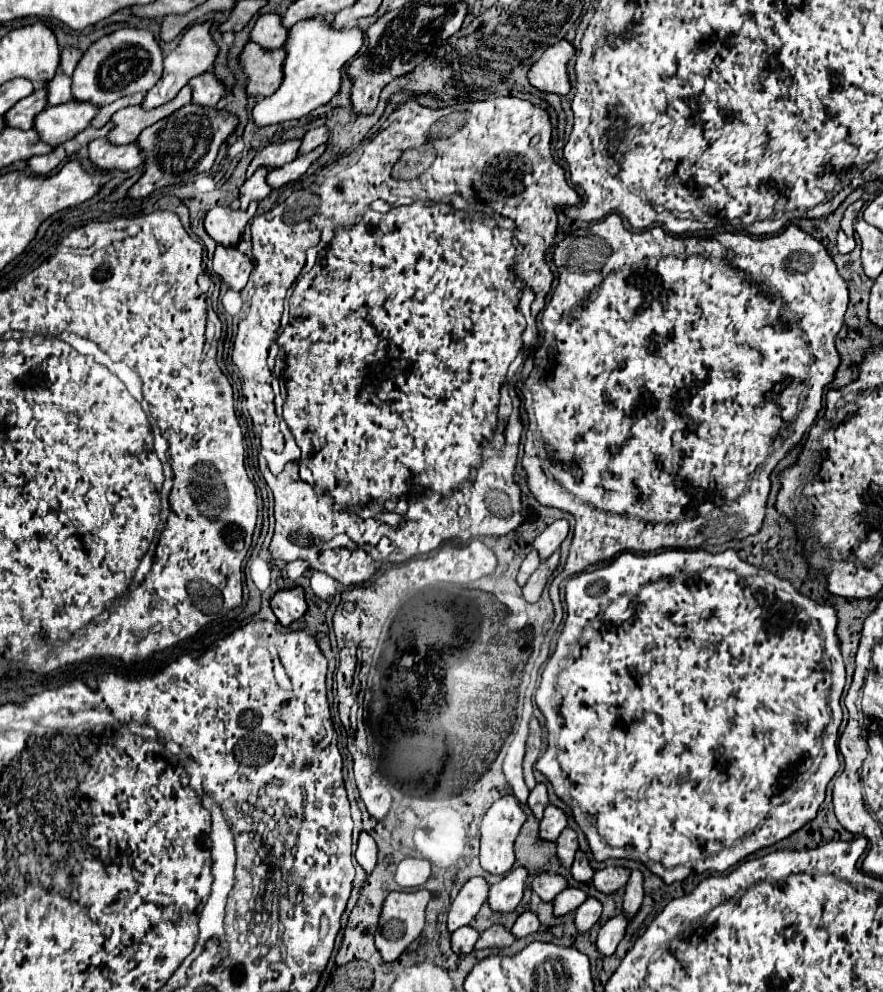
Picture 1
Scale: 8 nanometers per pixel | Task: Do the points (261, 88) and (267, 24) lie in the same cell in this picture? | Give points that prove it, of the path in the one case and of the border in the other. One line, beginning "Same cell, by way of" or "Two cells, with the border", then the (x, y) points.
Two cells, with the border (249, 40), (256, 42), (257, 44), (259, 44), (259, 46), (265, 48), (265, 50), (284, 47)

